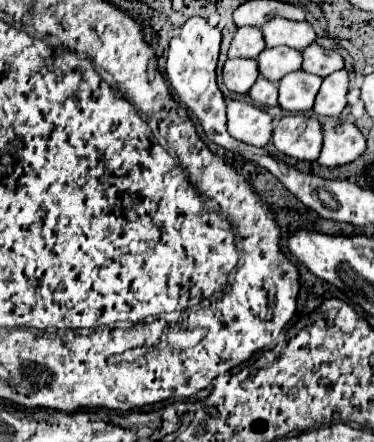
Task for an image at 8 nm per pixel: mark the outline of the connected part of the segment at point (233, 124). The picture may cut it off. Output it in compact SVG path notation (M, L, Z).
M231 100L227 104L227 124L229 124L229 134L235 140L247 142L251 146L267 146L271 142L271 116L243 100Z

